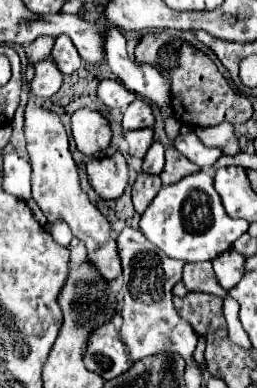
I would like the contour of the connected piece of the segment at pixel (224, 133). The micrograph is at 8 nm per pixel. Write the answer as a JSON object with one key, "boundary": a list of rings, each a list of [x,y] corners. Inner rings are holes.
{"boundary":[[[220,123],[214,127],[198,127],[196,135],[200,137],[200,141],[208,147],[218,147],[224,151],[224,155],[236,155],[240,151],[238,147],[238,139],[234,135],[234,127],[228,123]]]}

